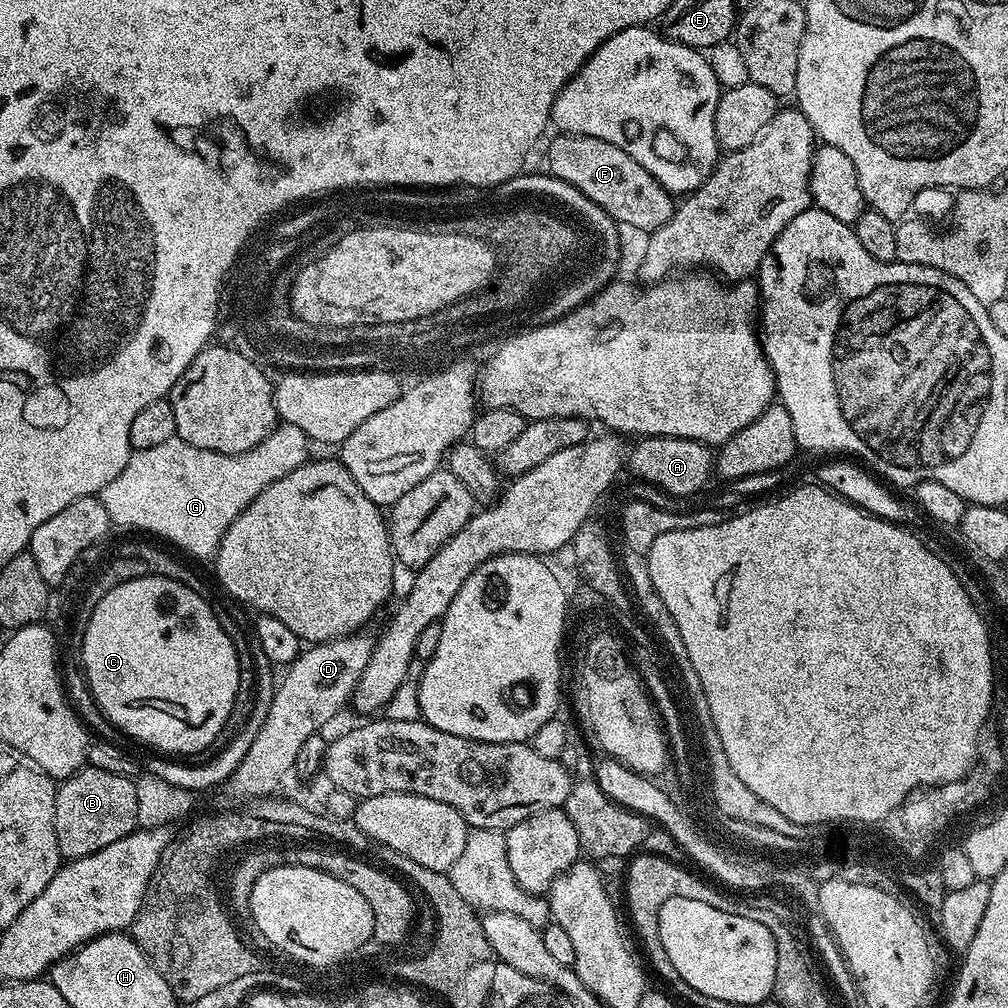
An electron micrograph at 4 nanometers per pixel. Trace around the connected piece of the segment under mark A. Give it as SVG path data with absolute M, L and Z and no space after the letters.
M650 436L635 441L636 445L630 448L630 468L640 480L669 492L672 496L692 496L700 492L708 484L708 479L714 476L714 452L711 447L690 438L674 438L673 436Z

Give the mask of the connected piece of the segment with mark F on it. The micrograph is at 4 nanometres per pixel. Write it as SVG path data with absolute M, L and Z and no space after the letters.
M556 134L552 145L548 148L547 171L562 182L570 182L570 186L582 190L582 194L586 194L586 198L598 202L598 206L602 206L602 210L606 210L606 214L613 216L617 225L623 226L625 229L627 229L626 227L637 228L641 234L647 234L660 228L672 217L674 211L673 193L667 192L650 174L650 170L638 166L638 162L634 162L634 158L630 158L630 154L626 154L626 150L622 150L610 142L602 142L602 138Z

